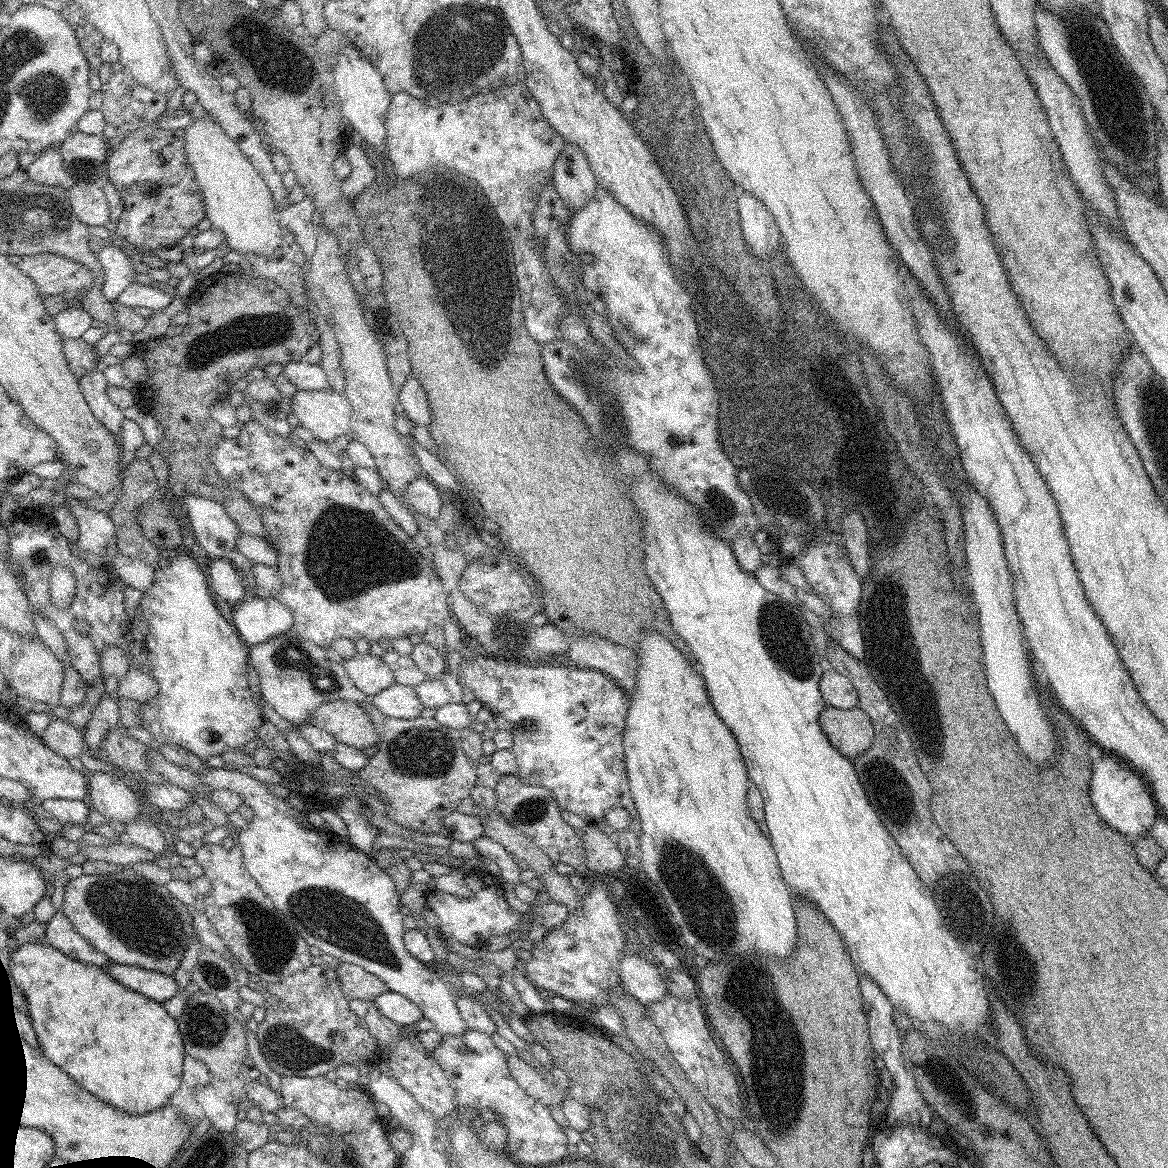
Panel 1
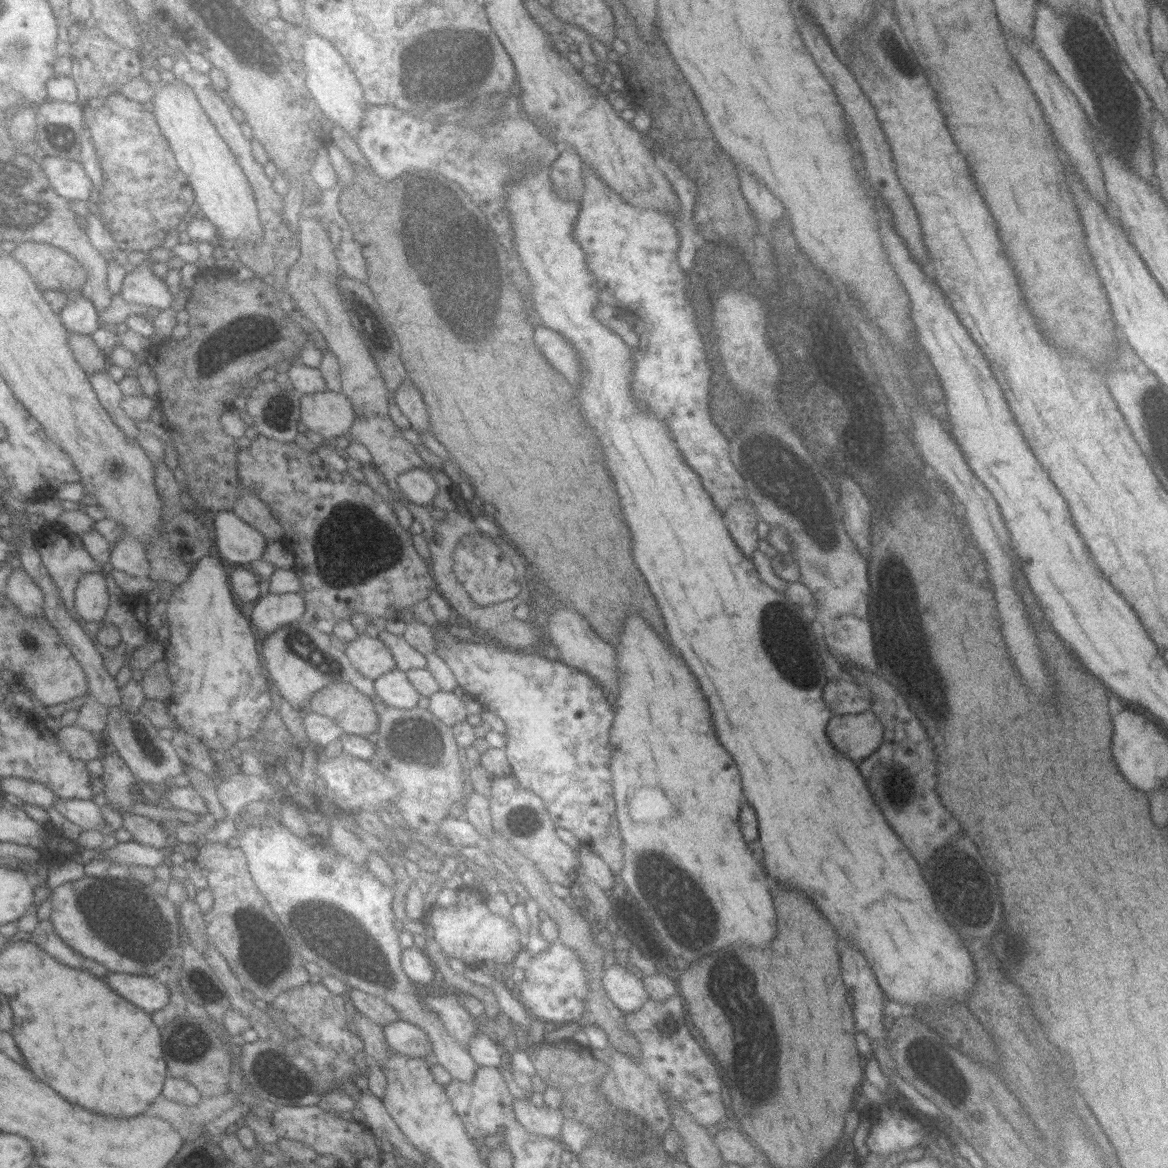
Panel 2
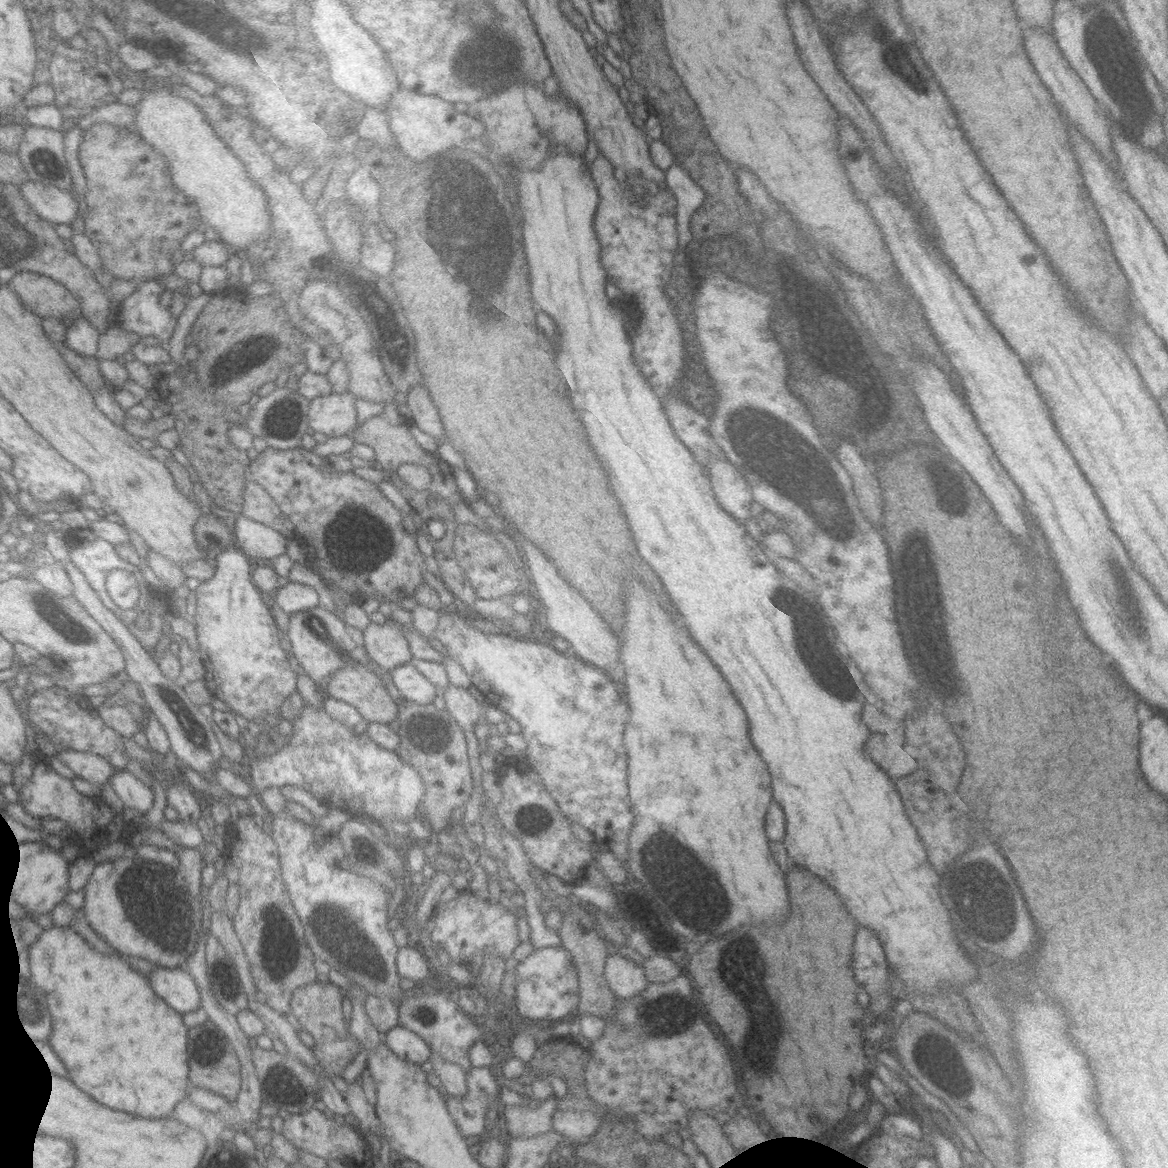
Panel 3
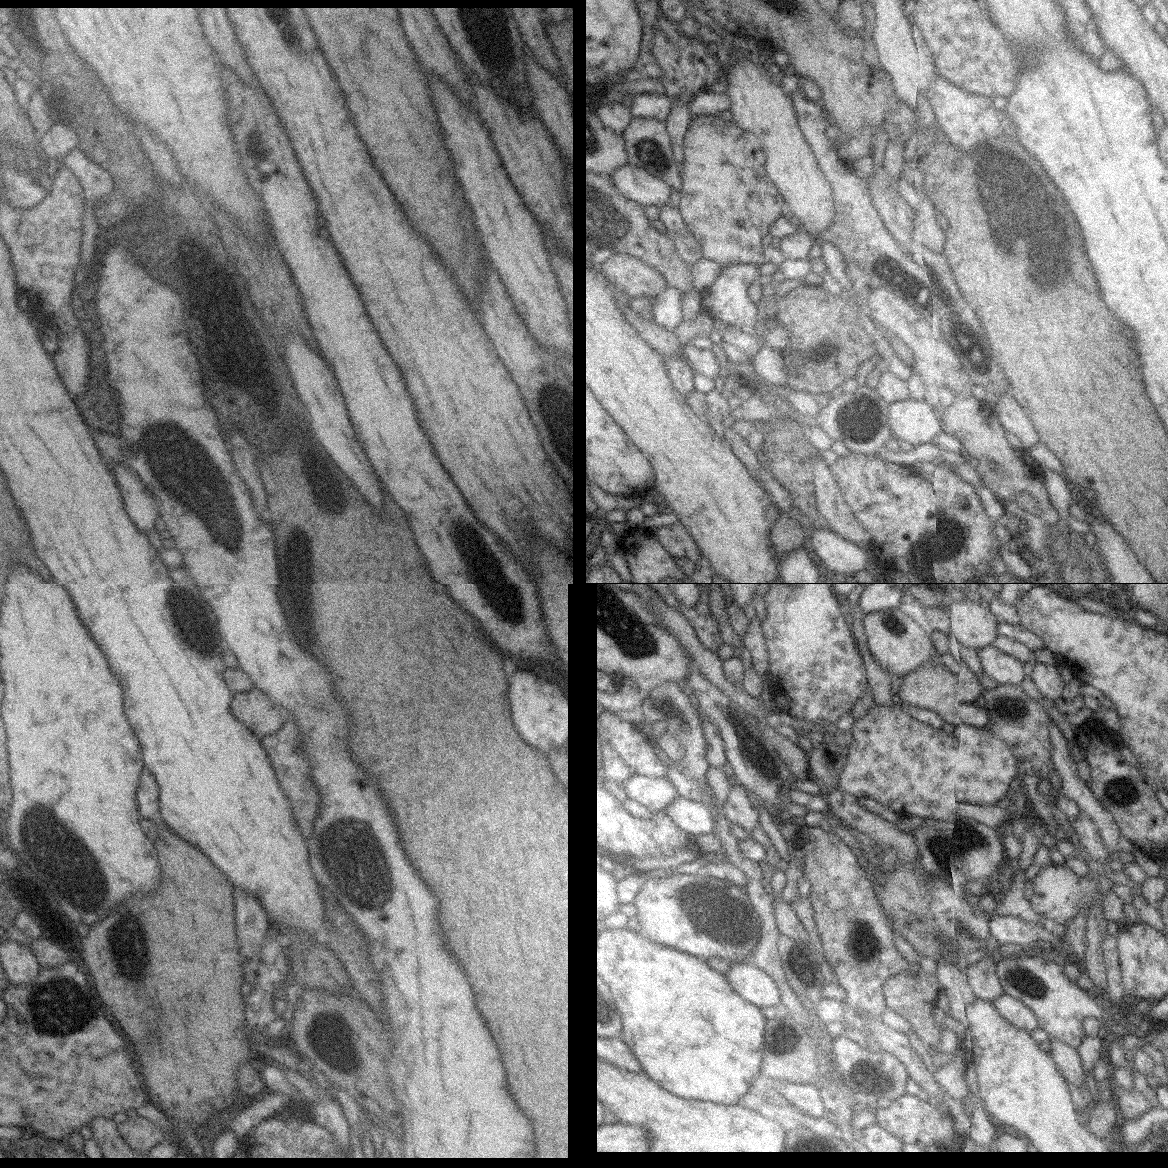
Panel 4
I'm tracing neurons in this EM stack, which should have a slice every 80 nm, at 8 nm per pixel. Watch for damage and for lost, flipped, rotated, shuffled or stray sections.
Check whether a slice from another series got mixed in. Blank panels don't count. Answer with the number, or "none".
none

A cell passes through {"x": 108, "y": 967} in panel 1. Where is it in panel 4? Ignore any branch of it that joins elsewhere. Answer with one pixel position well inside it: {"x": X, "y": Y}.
{"x": 746, "y": 981}

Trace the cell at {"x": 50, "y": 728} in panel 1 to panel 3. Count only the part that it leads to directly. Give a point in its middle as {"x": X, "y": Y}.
{"x": 119, "y": 718}

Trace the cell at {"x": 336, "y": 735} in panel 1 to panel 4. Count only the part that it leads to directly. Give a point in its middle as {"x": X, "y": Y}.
{"x": 932, "y": 687}

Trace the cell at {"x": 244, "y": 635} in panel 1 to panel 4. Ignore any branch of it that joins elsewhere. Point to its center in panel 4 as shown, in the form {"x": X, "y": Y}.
{"x": 882, "y": 596}

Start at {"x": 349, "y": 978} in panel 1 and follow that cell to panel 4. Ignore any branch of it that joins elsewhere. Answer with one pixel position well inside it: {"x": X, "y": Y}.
{"x": 981, "y": 977}

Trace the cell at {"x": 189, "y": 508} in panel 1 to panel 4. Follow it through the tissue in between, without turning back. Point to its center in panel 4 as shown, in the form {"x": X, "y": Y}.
{"x": 836, "y": 555}

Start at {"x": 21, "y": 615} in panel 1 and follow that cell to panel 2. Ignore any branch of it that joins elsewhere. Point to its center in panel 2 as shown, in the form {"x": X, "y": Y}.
{"x": 21, "y": 590}

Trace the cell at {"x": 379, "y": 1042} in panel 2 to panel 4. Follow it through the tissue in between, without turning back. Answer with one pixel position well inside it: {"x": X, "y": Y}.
{"x": 954, "y": 984}

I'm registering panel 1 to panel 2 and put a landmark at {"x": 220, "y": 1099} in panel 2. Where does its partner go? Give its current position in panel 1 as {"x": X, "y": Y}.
{"x": 235, "y": 1078}

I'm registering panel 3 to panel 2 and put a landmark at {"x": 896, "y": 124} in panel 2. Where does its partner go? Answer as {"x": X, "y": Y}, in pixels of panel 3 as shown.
{"x": 907, "y": 139}

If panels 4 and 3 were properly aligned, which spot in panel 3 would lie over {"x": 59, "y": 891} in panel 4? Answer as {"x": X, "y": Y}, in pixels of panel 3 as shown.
{"x": 672, "y": 905}

